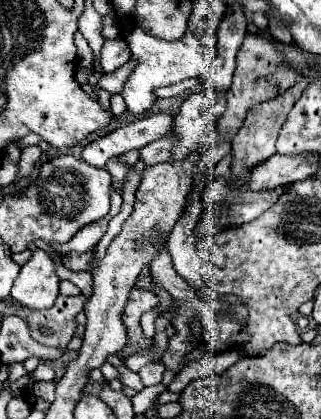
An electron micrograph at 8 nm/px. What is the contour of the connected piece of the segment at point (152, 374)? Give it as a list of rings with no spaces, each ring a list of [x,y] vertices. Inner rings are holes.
[[[153,363],[153,365],[145,365],[139,371],[139,377],[144,387],[157,385],[162,382],[163,373],[165,373],[165,365],[163,363]]]

